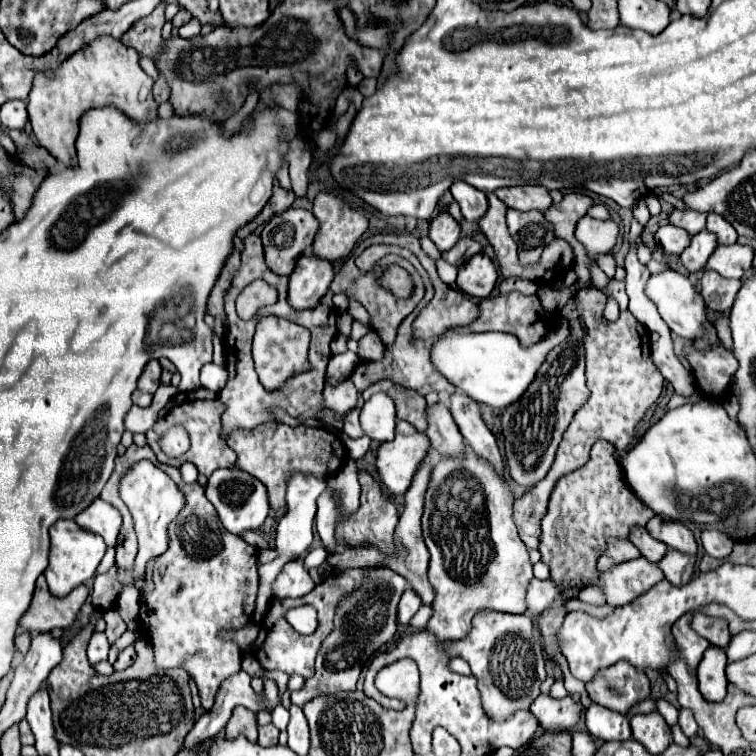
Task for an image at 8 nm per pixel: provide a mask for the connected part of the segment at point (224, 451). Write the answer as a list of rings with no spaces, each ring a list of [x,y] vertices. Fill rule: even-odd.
[[[195,389],[191,393],[178,393],[169,401],[169,405],[163,409],[163,413],[159,413],[159,421],[155,423],[155,429],[151,429],[151,433],[147,433],[147,441],[149,441],[149,447],[155,451],[159,463],[167,463],[167,465],[173,465],[173,467],[179,467],[183,461],[191,461],[199,473],[203,475],[211,475],[215,469],[219,467],[233,467],[235,465],[235,455],[233,451],[221,441],[221,417],[223,413],[223,405],[219,401],[219,395],[217,393],[211,393],[207,389]],[[175,425],[183,425],[185,431],[189,433],[189,439],[191,439],[191,447],[185,455],[181,457],[167,457],[161,447],[159,447],[159,441],[161,437],[167,433],[167,429],[175,427]]]

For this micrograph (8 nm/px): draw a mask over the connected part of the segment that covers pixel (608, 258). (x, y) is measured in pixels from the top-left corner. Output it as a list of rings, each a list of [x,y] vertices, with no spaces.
[[[609,253],[597,255],[595,261],[597,261],[597,265],[605,271],[607,277],[613,277],[613,275],[615,275],[615,259],[613,259],[613,255],[609,255]]]

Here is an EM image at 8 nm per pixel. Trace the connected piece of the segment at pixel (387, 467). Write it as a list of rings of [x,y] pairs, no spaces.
[[[397,421],[395,439],[377,449],[377,471],[391,493],[405,493],[431,451],[431,441],[411,423]]]

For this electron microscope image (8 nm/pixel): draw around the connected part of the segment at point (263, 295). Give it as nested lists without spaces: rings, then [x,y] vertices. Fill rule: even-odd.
[[[257,279],[253,283],[249,283],[243,293],[237,297],[237,315],[247,321],[251,319],[259,307],[263,305],[273,305],[277,301],[279,293],[273,285],[269,285],[263,279]]]

